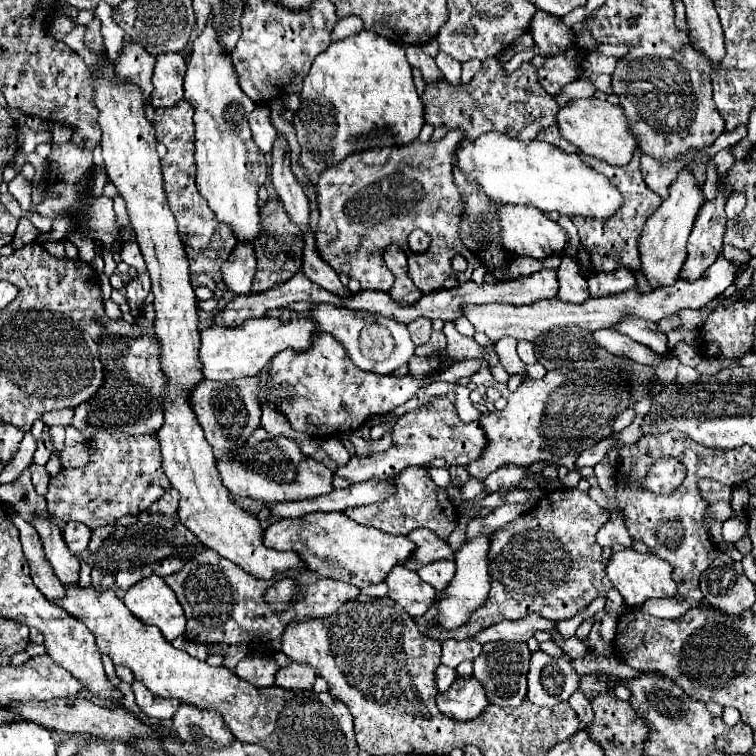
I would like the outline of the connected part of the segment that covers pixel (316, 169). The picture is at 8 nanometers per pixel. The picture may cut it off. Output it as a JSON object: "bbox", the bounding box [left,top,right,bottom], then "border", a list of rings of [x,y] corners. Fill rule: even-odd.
{"bbox":[292,30,424,176],"border":[[[362,30],[354,38],[330,44],[324,54],[318,54],[304,78],[300,108],[292,120],[298,144],[302,146],[300,164],[308,176],[316,176],[346,156],[360,152],[356,144],[350,144],[350,138],[362,138],[378,130],[382,142],[376,142],[376,148],[410,144],[424,126],[422,112],[424,106],[416,94],[404,48],[388,38]]]}

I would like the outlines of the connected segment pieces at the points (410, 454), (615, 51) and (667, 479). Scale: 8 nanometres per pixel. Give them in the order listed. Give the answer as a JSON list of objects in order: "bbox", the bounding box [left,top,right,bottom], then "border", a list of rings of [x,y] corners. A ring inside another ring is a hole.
[{"bbox":[336,396,486,482],"border":[[[438,396],[430,404],[418,410],[410,410],[396,422],[396,426],[392,428],[392,446],[386,452],[374,454],[374,458],[352,456],[346,466],[336,470],[336,476],[342,476],[350,482],[364,482],[370,478],[392,478],[408,466],[428,466],[434,458],[444,460],[448,466],[466,466],[466,462],[474,462],[474,458],[482,454],[484,444],[486,438],[482,434],[482,428],[476,422],[462,422],[456,414],[454,404],[446,396]]]},{"bbox":[590,44,628,58],"border":[[[602,44],[602,46],[598,46],[596,50],[590,50],[590,52],[602,52],[606,56],[618,56],[618,58],[622,58],[622,56],[628,54],[626,50],[628,50],[628,46],[608,46],[608,44]]]},{"bbox":[642,458,686,494],"border":[[[662,458],[650,466],[648,474],[642,478],[642,488],[654,494],[670,494],[686,478],[686,468],[676,458]]]}]

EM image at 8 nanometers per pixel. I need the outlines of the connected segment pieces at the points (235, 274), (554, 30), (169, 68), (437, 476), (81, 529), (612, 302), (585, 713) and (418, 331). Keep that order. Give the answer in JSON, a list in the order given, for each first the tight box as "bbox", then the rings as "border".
[{"bbox":[222,244,256,294],"border":[[[236,244],[230,258],[222,264],[222,282],[228,292],[250,294],[252,278],[256,272],[256,254],[250,244]]]},{"bbox":[530,10,572,54],"border":[[[536,10],[530,30],[534,42],[540,46],[540,52],[546,54],[558,54],[562,50],[568,50],[572,44],[572,30],[562,24],[562,18],[554,18],[552,14],[546,14],[542,10]]]},{"bbox":[152,52,186,108],"border":[[[166,52],[156,56],[154,66],[154,94],[152,94],[152,106],[154,108],[170,108],[182,100],[184,88],[182,88],[182,76],[186,72],[186,64],[182,54]]]},{"bbox":[426,466,450,488],"border":[[[428,466],[426,472],[428,472],[428,476],[432,476],[432,480],[434,480],[436,486],[440,486],[440,488],[450,486],[450,474],[448,474],[446,468],[430,468]]]},{"bbox":[62,522,90,554],"border":[[[66,522],[64,530],[62,530],[62,536],[64,536],[64,542],[68,546],[68,550],[72,554],[80,554],[88,548],[88,542],[90,542],[90,528],[88,526],[82,526],[80,522]]]},{"bbox":[462,256,742,342],"border":[[[720,256],[704,274],[702,278],[694,282],[676,280],[672,286],[656,288],[650,292],[640,292],[638,288],[630,288],[622,294],[606,296],[606,298],[588,298],[584,304],[568,304],[558,298],[534,302],[530,306],[506,306],[506,304],[466,304],[462,306],[462,314],[472,322],[476,332],[486,334],[494,342],[502,336],[512,336],[516,340],[534,340],[536,336],[556,328],[556,326],[580,326],[588,330],[600,330],[600,328],[612,328],[618,322],[622,322],[626,316],[638,316],[650,322],[658,322],[662,318],[668,318],[684,308],[698,310],[700,306],[708,304],[716,296],[720,296],[742,272],[740,266],[734,266],[724,256]]]},{"bbox":[570,690,592,724],"border":[[[576,690],[572,696],[570,696],[570,706],[578,712],[578,716],[580,716],[580,720],[586,724],[586,722],[590,722],[590,718],[592,718],[592,710],[590,710],[590,700],[586,698],[586,694],[582,692],[582,690]]]},{"bbox":[408,318,432,346],"border":[[[418,318],[412,324],[408,324],[408,332],[410,332],[410,338],[416,346],[426,344],[430,338],[430,332],[432,332],[432,322],[428,318]]]}]

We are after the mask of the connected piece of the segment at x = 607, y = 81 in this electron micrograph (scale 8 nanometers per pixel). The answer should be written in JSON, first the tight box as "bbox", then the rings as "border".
{"bbox":[592,74,612,94],"border":[[[598,74],[598,76],[592,76],[592,84],[594,84],[598,90],[602,90],[602,92],[612,94],[612,78],[610,78],[608,74]]]}

